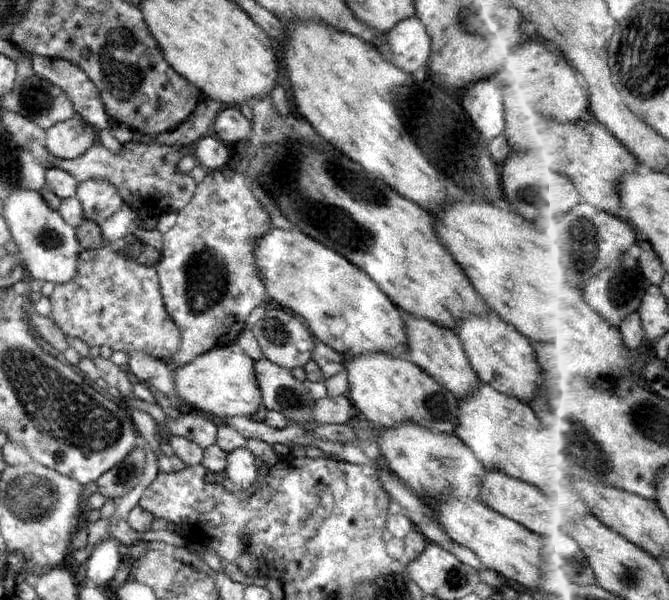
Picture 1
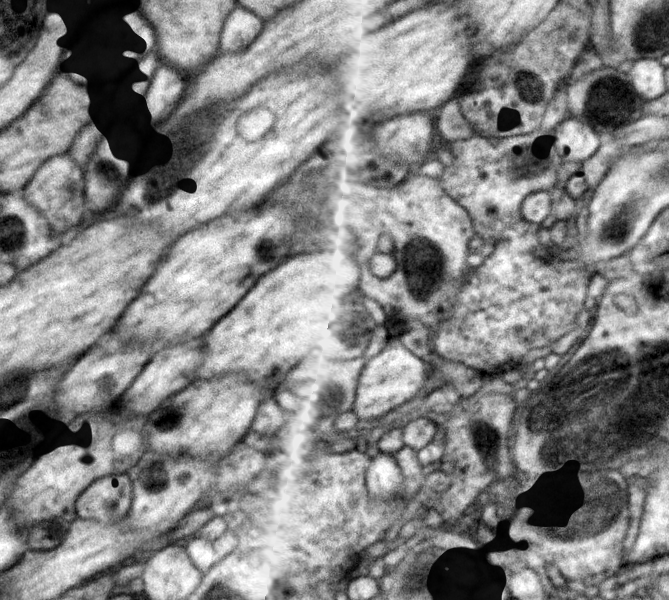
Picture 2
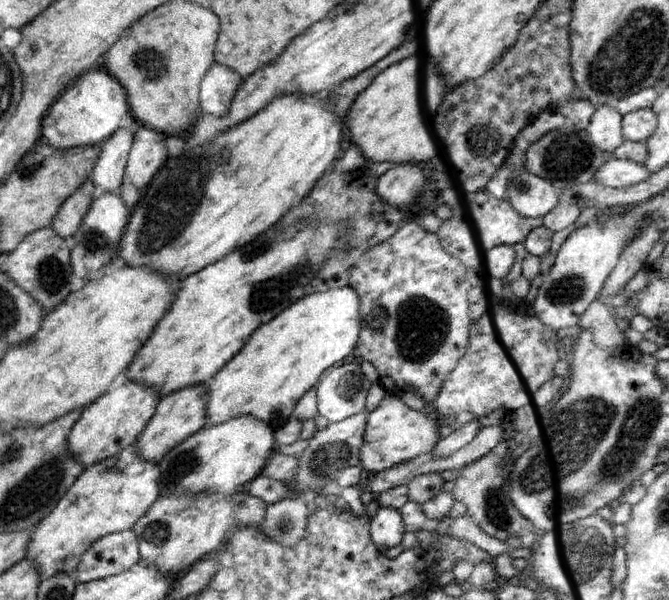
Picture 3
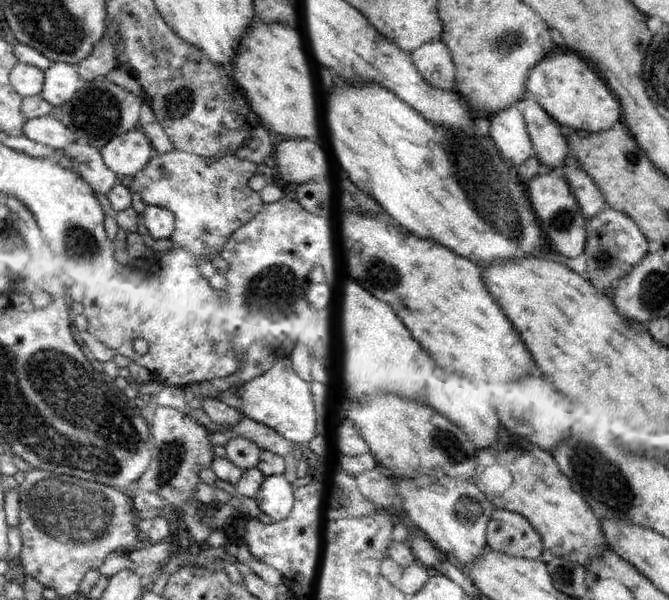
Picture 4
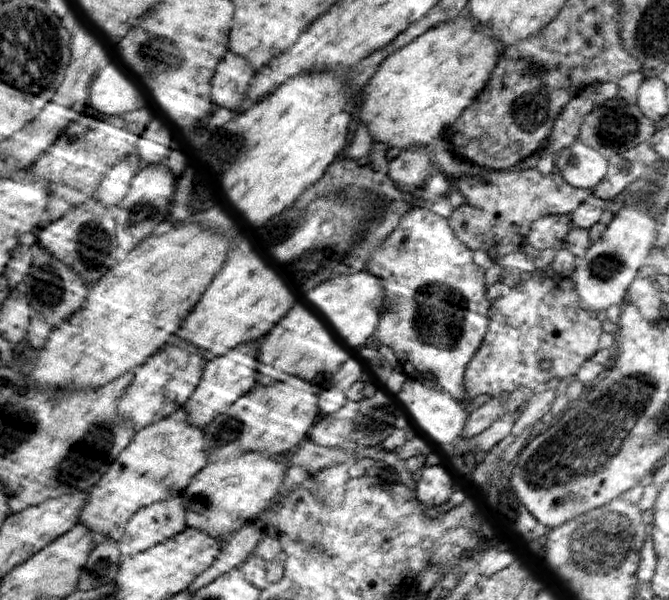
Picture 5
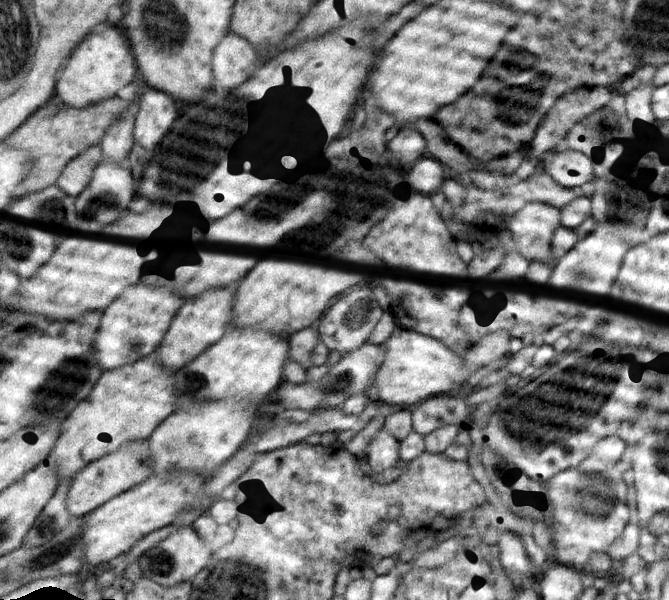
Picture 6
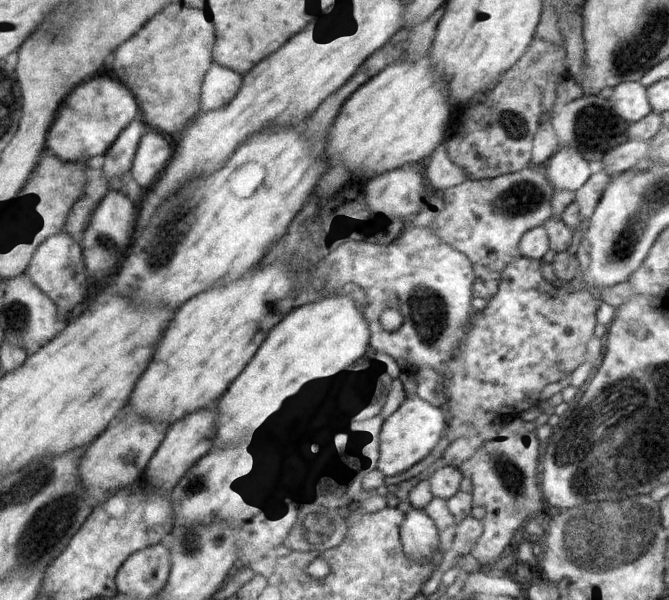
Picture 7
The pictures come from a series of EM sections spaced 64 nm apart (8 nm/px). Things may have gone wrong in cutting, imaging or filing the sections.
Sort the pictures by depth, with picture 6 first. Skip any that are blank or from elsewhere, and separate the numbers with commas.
6, 1, 5, 3, 4, 2, 7

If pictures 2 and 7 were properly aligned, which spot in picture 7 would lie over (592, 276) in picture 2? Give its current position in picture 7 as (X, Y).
(598, 305)

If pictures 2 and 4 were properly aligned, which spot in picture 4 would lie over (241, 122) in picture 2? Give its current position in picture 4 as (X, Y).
(426, 153)

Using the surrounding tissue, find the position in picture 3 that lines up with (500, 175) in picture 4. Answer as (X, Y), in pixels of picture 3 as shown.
(156, 194)

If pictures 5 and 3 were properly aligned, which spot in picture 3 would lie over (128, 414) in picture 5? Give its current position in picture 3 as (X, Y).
(83, 444)

